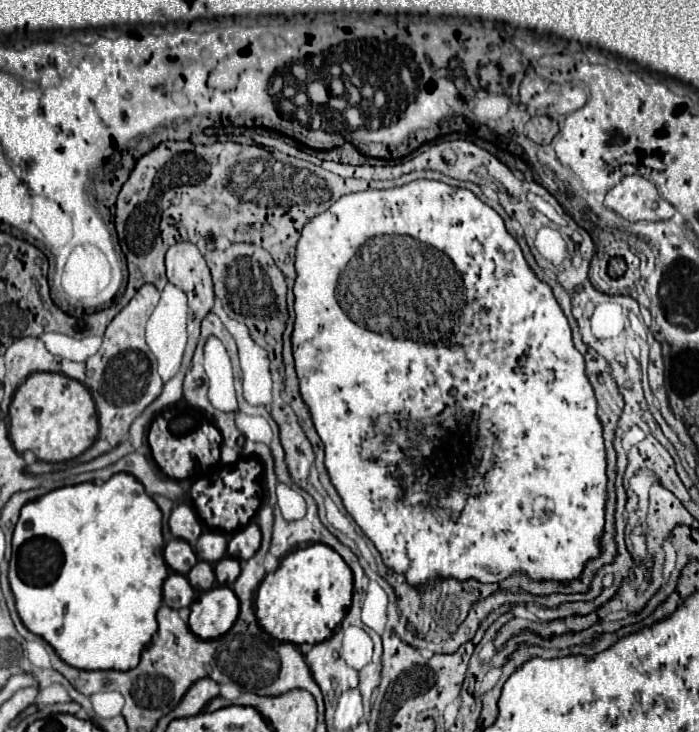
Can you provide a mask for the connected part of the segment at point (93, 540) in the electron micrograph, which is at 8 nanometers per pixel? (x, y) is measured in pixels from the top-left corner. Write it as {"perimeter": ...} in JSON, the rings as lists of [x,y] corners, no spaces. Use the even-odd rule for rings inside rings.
{"perimeter":[[[115,474],[107,482],[95,484],[95,482],[85,482],[77,486],[65,486],[59,490],[53,490],[45,494],[39,500],[27,502],[21,508],[19,522],[13,532],[13,556],[9,562],[9,584],[15,596],[17,612],[23,624],[37,636],[41,636],[45,642],[49,642],[59,658],[67,662],[73,668],[81,670],[131,670],[139,664],[141,650],[151,642],[153,634],[157,632],[157,620],[155,614],[161,606],[161,588],[165,578],[169,576],[169,568],[165,566],[165,560],[161,558],[163,550],[163,536],[161,536],[161,510],[157,504],[151,500],[151,496],[145,494],[143,486],[131,476],[131,474]]]}

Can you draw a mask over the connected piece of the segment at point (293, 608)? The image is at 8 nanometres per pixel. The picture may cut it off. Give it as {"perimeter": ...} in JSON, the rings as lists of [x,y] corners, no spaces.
{"perimeter":[[[313,544],[281,558],[279,568],[267,574],[259,586],[255,614],[259,626],[279,642],[319,644],[341,624],[351,606],[353,574],[341,556],[325,544]]]}

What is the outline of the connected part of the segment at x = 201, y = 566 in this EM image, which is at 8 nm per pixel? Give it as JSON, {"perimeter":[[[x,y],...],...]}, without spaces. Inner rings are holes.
{"perimeter":[[[197,562],[189,574],[187,574],[189,584],[193,586],[193,590],[197,592],[205,592],[209,588],[215,586],[215,574],[213,574],[213,566],[209,562]]]}

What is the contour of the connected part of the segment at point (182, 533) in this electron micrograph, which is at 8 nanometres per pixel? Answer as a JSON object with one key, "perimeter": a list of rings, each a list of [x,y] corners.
{"perimeter":[[[177,504],[169,518],[169,530],[175,538],[185,540],[193,546],[193,542],[197,542],[203,532],[203,524],[189,504]]]}

